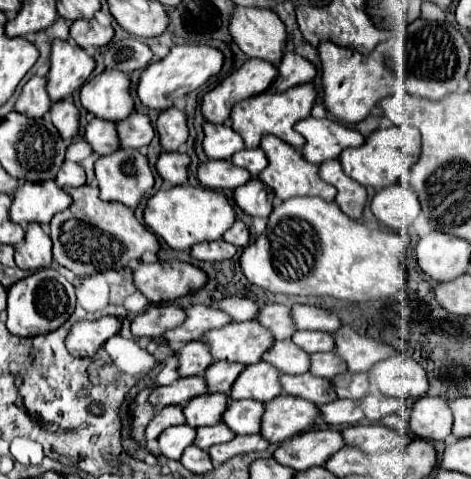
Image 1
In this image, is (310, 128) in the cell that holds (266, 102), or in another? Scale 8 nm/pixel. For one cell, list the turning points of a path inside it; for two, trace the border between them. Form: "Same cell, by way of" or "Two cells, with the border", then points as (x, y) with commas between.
Two cells, with the border (302, 152), (306, 139), (295, 131), (294, 126), (301, 119), (307, 119), (307, 117), (311, 116)

